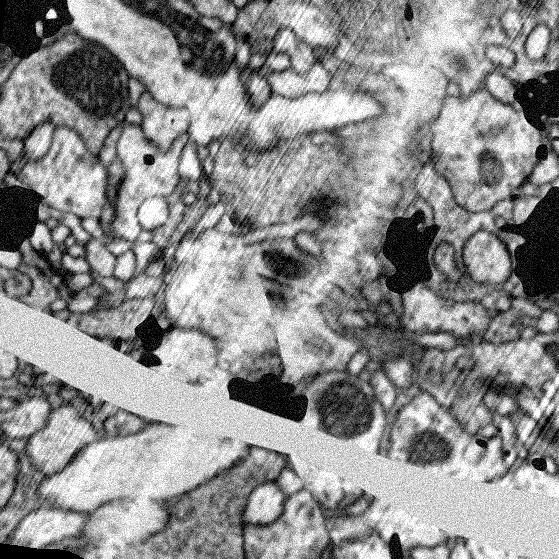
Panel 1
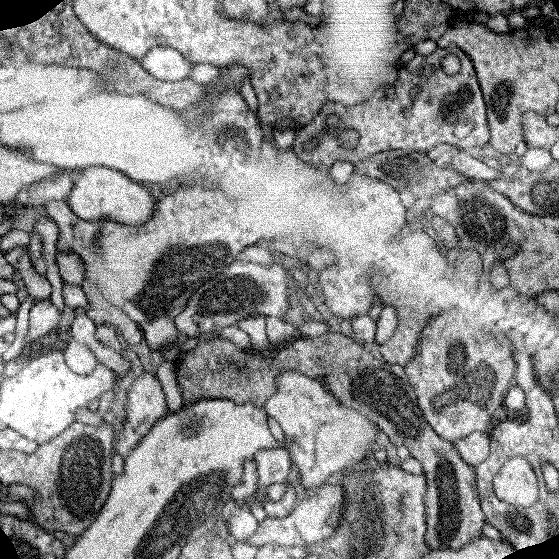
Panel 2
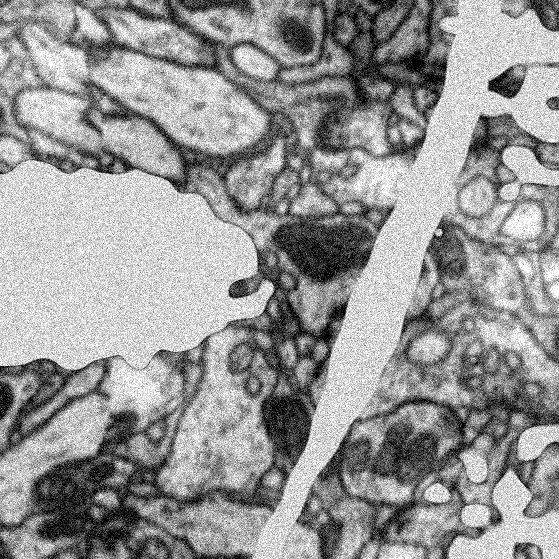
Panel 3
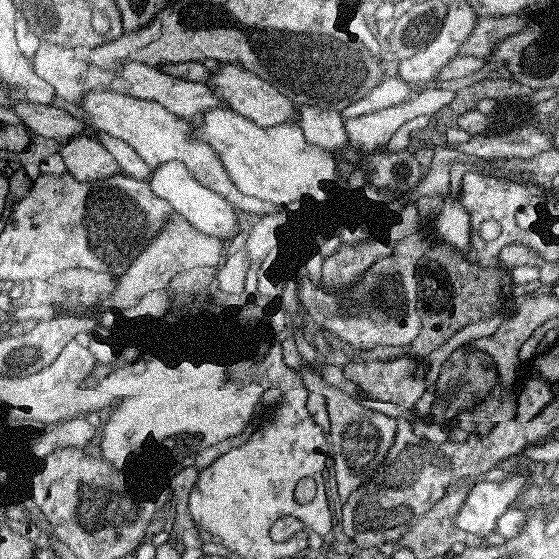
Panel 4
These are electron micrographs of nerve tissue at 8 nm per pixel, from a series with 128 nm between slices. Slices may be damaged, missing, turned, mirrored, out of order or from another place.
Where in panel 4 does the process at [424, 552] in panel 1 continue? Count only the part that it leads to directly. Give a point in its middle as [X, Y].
[480, 42]

